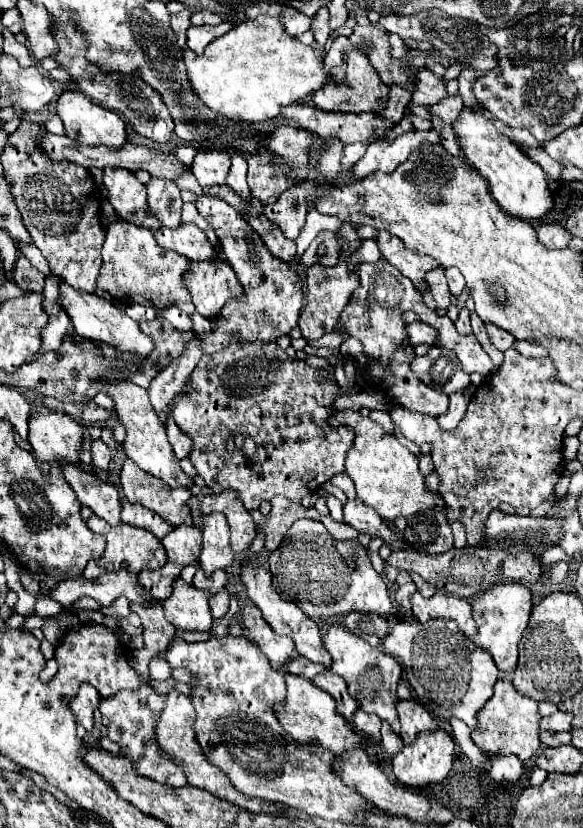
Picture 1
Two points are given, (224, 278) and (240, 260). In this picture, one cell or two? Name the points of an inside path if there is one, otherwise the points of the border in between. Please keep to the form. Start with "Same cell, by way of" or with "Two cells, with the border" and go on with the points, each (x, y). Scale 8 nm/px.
Two cells, with the border (224, 306), (230, 301), (244, 298), (245, 291), (229, 261), (222, 257)

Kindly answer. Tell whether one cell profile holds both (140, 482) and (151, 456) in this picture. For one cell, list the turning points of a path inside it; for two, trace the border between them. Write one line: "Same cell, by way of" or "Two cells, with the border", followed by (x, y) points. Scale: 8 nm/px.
Two cells, with the border (128, 458), (132, 459), (146, 473), (151, 473), (155, 478), (161, 479), (168, 487), (172, 489), (182, 487)

